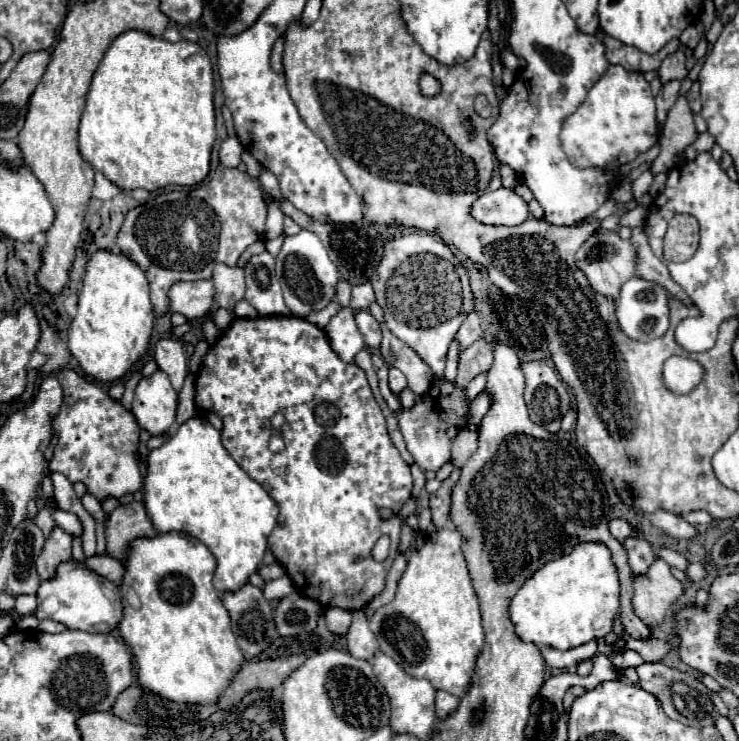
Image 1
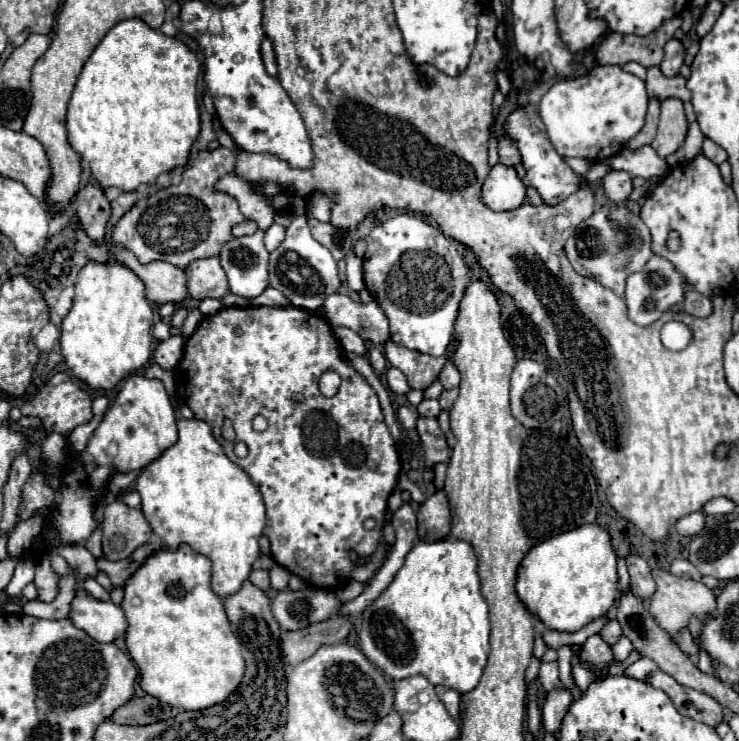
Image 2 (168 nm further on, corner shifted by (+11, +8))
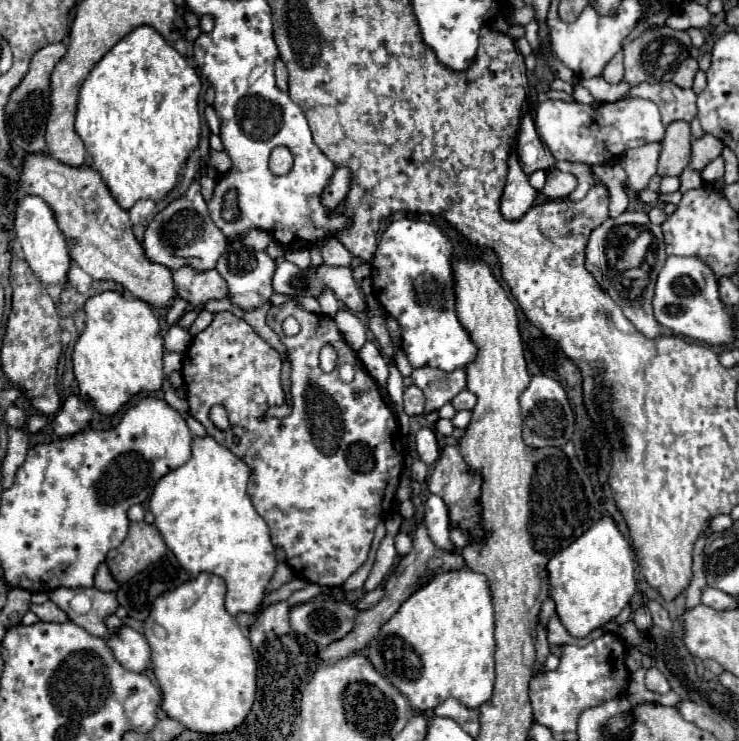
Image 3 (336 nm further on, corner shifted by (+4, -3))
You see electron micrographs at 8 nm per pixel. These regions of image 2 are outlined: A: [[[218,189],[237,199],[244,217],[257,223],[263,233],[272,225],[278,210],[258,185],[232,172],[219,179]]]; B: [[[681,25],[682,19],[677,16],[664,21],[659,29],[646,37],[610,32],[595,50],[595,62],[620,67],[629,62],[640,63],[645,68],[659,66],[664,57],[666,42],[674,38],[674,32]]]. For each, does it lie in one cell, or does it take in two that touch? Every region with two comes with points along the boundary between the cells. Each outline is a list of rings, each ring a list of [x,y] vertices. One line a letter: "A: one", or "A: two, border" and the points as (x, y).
A: one
B: one

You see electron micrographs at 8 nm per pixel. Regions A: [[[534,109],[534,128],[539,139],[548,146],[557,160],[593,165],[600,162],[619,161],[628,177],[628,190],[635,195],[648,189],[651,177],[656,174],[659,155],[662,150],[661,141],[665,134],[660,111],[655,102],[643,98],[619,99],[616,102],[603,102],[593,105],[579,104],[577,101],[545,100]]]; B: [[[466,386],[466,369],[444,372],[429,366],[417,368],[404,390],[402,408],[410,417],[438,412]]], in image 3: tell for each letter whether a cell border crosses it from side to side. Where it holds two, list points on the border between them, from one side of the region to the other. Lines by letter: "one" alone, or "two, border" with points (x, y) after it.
A: two, border (659, 143), (653, 141), (644, 143), (636, 148), (627, 149), (618, 158), (619, 160)
B: two, border (409, 383), (416, 385), (422, 391), (425, 399), (424, 414)

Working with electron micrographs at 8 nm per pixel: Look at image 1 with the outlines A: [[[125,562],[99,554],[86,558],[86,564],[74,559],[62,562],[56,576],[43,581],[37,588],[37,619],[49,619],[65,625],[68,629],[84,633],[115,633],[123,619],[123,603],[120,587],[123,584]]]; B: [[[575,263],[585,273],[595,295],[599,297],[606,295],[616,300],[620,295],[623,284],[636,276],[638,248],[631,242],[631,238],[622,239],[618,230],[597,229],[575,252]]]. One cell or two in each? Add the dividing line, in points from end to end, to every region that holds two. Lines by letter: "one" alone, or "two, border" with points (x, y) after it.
A: two, border (85, 565), (106, 577), (119, 588)
B: one

